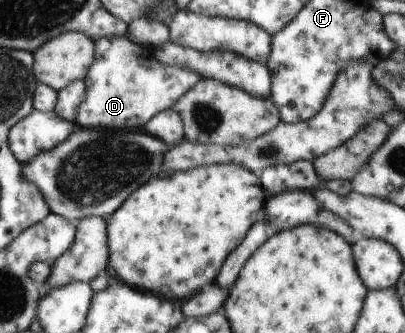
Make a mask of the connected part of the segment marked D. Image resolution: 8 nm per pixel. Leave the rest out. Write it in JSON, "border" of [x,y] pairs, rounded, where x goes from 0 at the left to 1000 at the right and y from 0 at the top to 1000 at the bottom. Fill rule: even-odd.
{"border":[[[249,114],[235,126],[235,177],[207,237],[212,270],[202,312],[190,330],[190,378],[205,384],[279,384],[279,390],[356,393],[358,372],[393,336],[422,327],[422,318],[462,276],[472,270],[496,228],[481,210],[432,198],[432,192],[402,192],[393,174],[365,144],[341,138],[319,114]]]}

